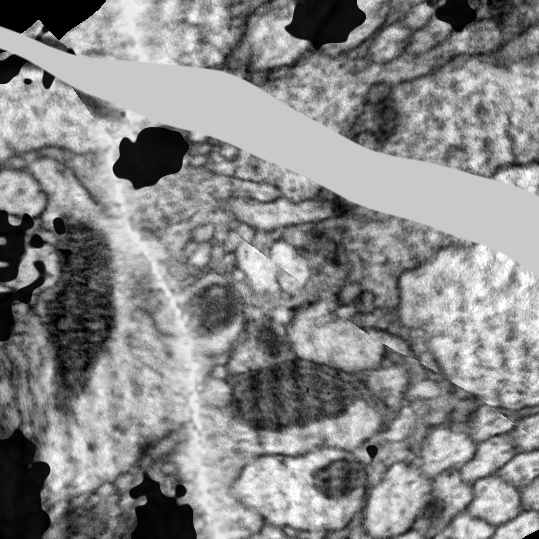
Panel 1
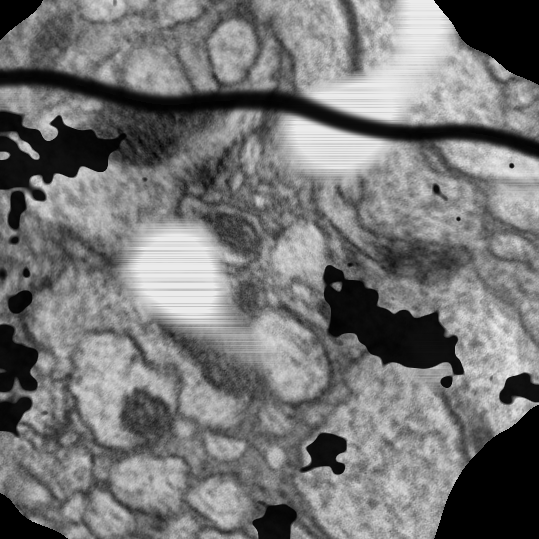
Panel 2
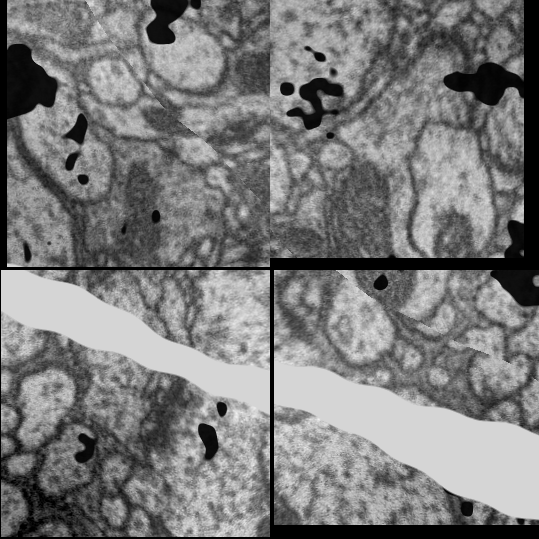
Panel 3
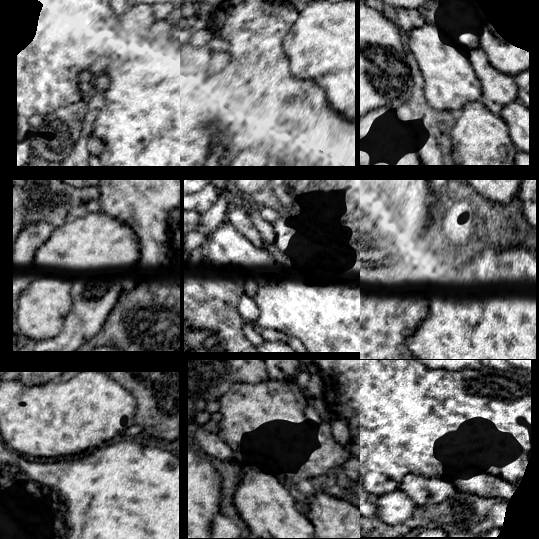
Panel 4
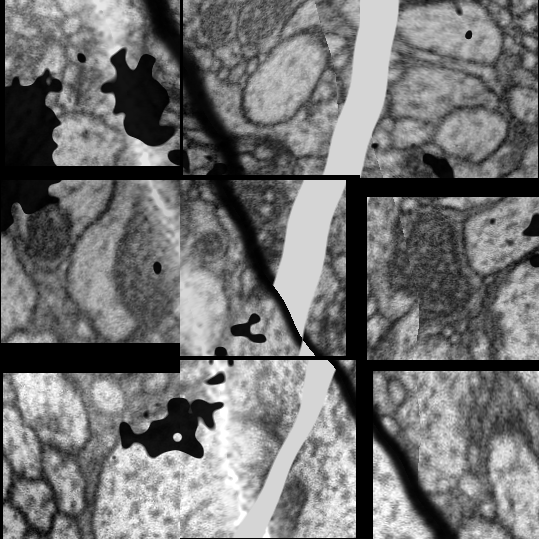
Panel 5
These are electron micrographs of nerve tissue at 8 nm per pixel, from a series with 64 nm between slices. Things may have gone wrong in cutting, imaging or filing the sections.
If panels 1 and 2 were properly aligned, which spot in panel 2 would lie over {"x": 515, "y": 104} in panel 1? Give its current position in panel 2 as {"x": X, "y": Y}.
{"x": 495, "y": 377}

